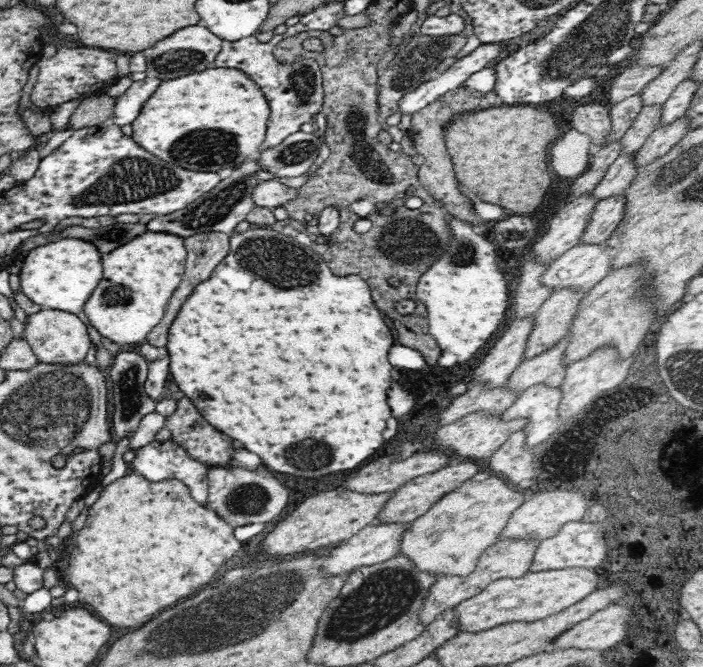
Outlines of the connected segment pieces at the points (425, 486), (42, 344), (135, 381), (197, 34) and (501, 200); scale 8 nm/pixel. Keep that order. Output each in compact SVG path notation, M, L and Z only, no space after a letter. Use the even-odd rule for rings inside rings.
M468 460L463 463L449 463L436 472L420 475L409 480L406 484L402 484L400 488L396 488L394 494L384 502L384 506L380 508L374 524L412 523L413 520L422 516L434 502L440 500L445 494L452 492L454 488L458 488L465 480L472 479L477 472L478 466L474 464L473 460Z
M41 308L34 314L24 314L23 337L27 340L40 362L80 364L86 358L91 340L86 324L73 312Z
M122 351L114 355L112 369L110 370L110 378L112 378L113 398L114 398L114 414L112 414L113 434L120 436L130 436L134 434L138 428L142 416L146 416L149 412L154 412L155 400L148 397L145 391L145 383L149 371L148 363L142 355L132 351Z
M204 24L202 26L188 26L184 30L178 30L170 38L160 40L158 44L154 44L150 50L144 52L148 64L145 76L159 78L163 81L206 70L206 66L211 63L214 64L216 55L222 48L222 41L223 38L220 38Z
M500 106L462 112L445 127L445 148L456 178L468 190L474 190L482 202L498 204L511 214L524 215L536 210L552 184L546 166L548 146L560 136L560 126L536 106Z

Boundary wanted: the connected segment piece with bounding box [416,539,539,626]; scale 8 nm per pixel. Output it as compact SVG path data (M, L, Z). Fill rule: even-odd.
M532 539L497 540L478 556L477 562L474 564L474 570L468 576L438 576L434 584L428 588L428 592L426 592L426 596L422 600L422 604L416 614L418 621L423 626L431 624L438 614L450 608L454 609L464 600L477 596L478 593L483 592L495 580L502 577L520 578L525 575L528 573L532 558L534 558L534 550L536 550L538 542L539 540Z

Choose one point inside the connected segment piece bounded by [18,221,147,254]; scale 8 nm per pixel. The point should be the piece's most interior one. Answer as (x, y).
(107, 237)

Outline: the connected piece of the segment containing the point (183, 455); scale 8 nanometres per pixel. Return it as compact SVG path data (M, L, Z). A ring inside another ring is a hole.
M155 439L154 442L150 442L146 446L142 445L132 451L134 458L129 465L136 475L143 476L152 482L168 478L181 480L190 489L196 502L206 504L208 500L208 466L199 460L194 460L185 448L176 444L172 439L164 441Z

